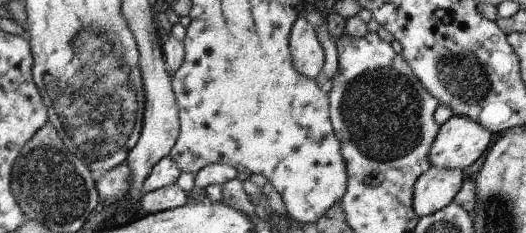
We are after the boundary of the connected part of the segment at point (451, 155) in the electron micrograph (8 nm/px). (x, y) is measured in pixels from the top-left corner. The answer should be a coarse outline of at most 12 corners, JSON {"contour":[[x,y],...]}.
{"contour":[[453,115],[429,162],[465,173],[492,145],[478,122]]}

